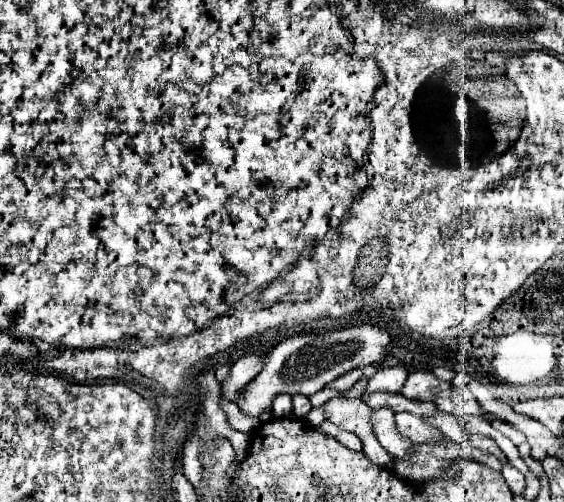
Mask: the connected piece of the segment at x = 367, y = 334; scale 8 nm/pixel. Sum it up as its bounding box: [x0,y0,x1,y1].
[239,326,389,418]

